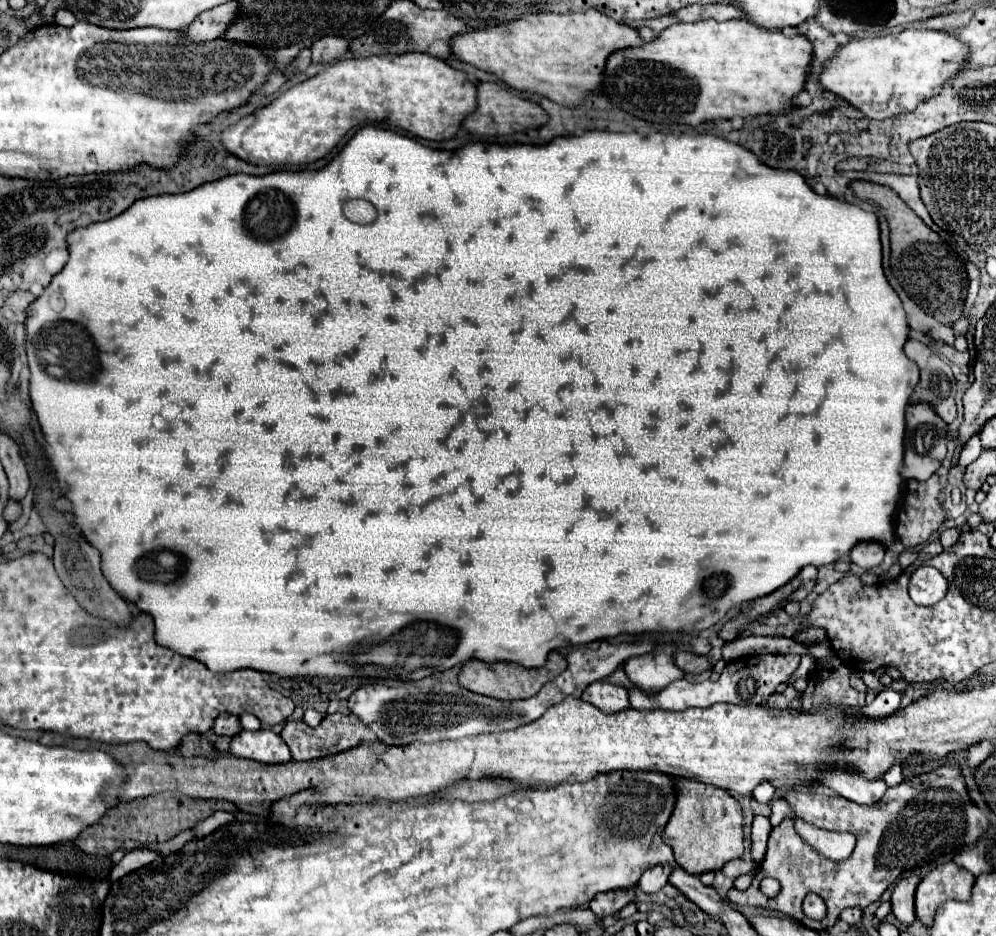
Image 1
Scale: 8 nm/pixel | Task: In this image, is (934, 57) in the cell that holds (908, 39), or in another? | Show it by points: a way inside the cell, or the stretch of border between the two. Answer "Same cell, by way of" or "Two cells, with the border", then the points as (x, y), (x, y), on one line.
Same cell, by way of (918, 55)

